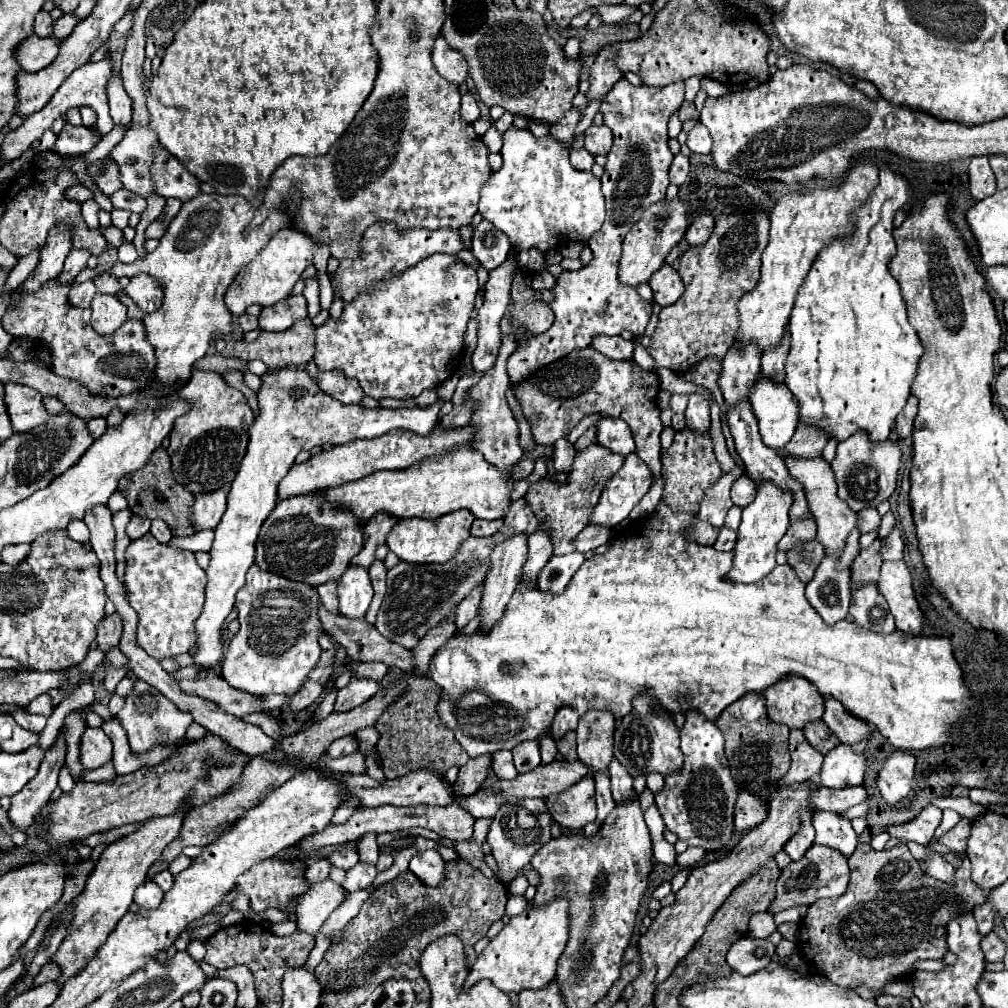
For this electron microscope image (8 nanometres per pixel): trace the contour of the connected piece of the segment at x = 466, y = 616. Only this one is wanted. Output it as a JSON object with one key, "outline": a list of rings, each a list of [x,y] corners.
{"outline":[[[483,583],[477,585],[477,587],[469,593],[469,597],[465,597],[465,599],[459,603],[459,607],[457,607],[457,629],[465,627],[465,625],[477,615],[477,607],[479,607],[479,603],[481,603],[481,593],[483,593]]]}

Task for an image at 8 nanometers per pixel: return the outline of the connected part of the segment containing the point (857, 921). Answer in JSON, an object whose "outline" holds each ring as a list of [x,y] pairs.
{"outline":[[[859,843],[855,853],[849,857],[851,881],[847,891],[841,897],[815,901],[807,915],[799,923],[799,939],[797,951],[805,957],[805,961],[823,973],[829,981],[841,987],[869,987],[871,991],[881,991],[887,983],[899,981],[913,973],[917,961],[925,959],[943,959],[949,953],[947,939],[933,937],[937,925],[949,925],[953,913],[957,909],[965,909],[965,913],[973,911],[975,905],[987,901],[983,889],[971,881],[971,863],[965,857],[961,865],[955,869],[955,883],[945,885],[929,875],[925,875],[919,867],[919,861],[911,855],[905,843],[897,843],[889,851],[875,851],[871,845]]]}

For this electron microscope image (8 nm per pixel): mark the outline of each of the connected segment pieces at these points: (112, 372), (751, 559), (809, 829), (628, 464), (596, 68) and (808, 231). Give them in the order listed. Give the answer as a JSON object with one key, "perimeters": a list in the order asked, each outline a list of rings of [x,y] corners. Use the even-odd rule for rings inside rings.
{"perimeters":[[[[49,281],[37,293],[21,295],[17,309],[9,309],[3,315],[5,331],[11,337],[31,337],[49,347],[53,373],[79,381],[95,395],[119,397],[145,389],[153,379],[157,357],[145,337],[143,323],[129,319],[113,335],[99,335],[89,323],[91,309],[69,305],[67,293],[69,285],[55,285],[55,281]]],[[[761,481],[761,485],[757,485],[757,497],[743,509],[743,519],[737,531],[735,561],[729,573],[733,581],[755,583],[775,567],[777,543],[789,527],[789,505],[793,505],[793,497],[789,497],[789,493],[781,493],[781,489],[769,485],[767,481]]],[[[801,809],[799,817],[801,817],[801,829],[783,845],[785,853],[793,861],[797,861],[797,859],[801,859],[801,855],[805,855],[805,851],[813,845],[813,837],[815,837],[815,831],[811,825],[811,813],[807,809]]],[[[635,453],[625,457],[623,467],[607,481],[599,503],[589,515],[587,525],[601,525],[613,529],[651,487],[651,471]]],[[[601,51],[591,67],[591,89],[587,93],[587,99],[607,95],[609,89],[623,77],[623,73],[615,67],[613,63],[613,53],[611,51]]],[[[855,163],[847,169],[843,183],[837,187],[813,189],[809,193],[793,191],[777,199],[773,211],[769,213],[771,239],[761,255],[761,281],[739,301],[739,341],[755,341],[763,351],[781,341],[785,325],[791,317],[797,289],[809,273],[813,259],[833,237],[849,231],[849,213],[865,203],[873,187],[879,183],[877,171],[875,163]]]]}

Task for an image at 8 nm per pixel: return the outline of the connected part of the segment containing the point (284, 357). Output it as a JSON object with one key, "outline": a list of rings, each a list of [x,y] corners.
{"outline":[[[307,317],[305,321],[297,321],[291,329],[273,333],[273,331],[259,331],[255,341],[237,341],[235,343],[235,357],[253,361],[263,361],[271,371],[283,369],[287,365],[301,367],[313,357],[313,333],[315,325]]]}

